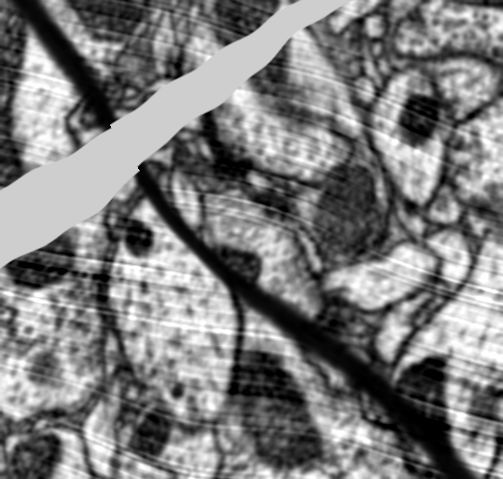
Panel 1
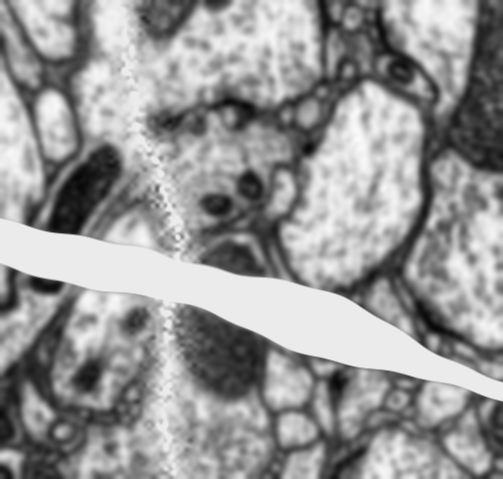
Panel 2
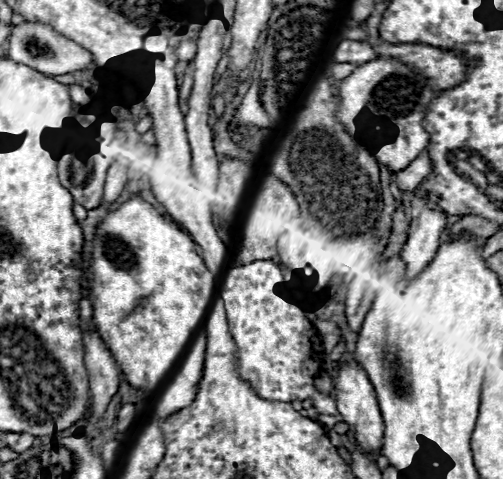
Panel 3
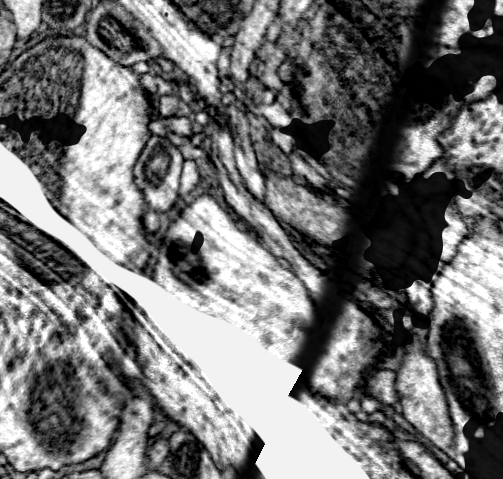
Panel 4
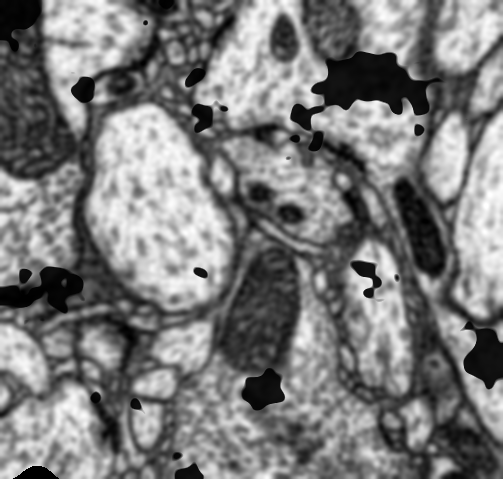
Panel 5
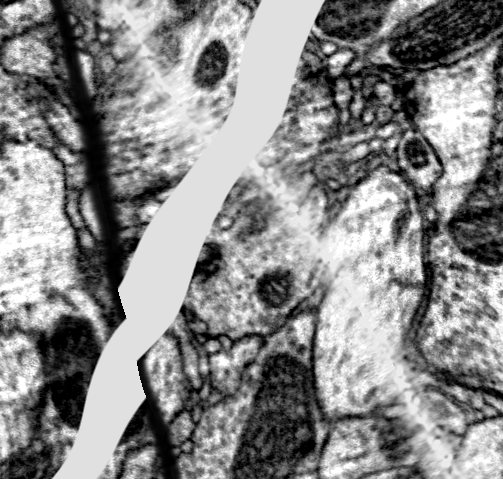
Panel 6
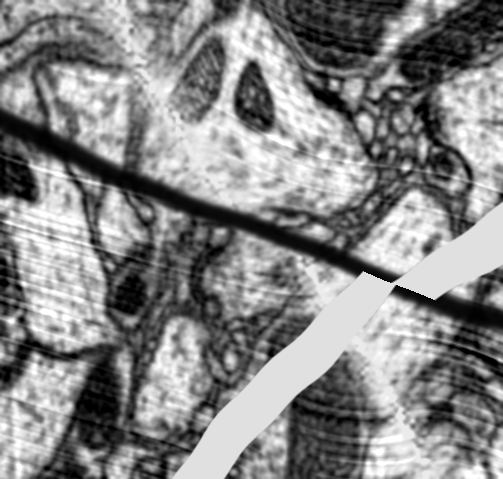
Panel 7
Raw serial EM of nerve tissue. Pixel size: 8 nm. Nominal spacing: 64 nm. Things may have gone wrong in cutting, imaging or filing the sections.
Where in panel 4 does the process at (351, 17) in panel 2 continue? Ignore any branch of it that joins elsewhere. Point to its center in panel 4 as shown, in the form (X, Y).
(167, 105)

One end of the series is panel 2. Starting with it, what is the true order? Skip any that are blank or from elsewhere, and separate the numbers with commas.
2, 5, 7, 6, 1, 4, 3

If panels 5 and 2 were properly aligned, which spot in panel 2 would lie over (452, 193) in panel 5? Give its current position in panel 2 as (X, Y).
(50, 158)

